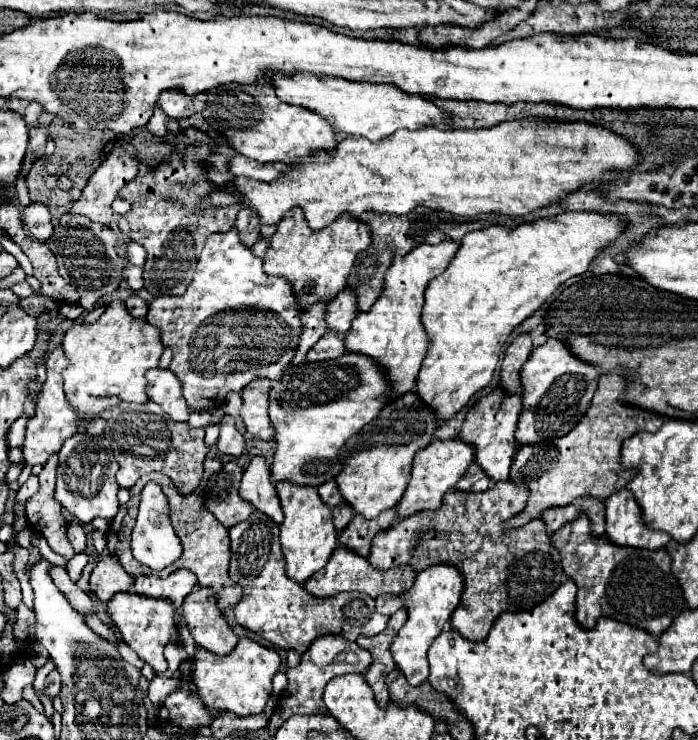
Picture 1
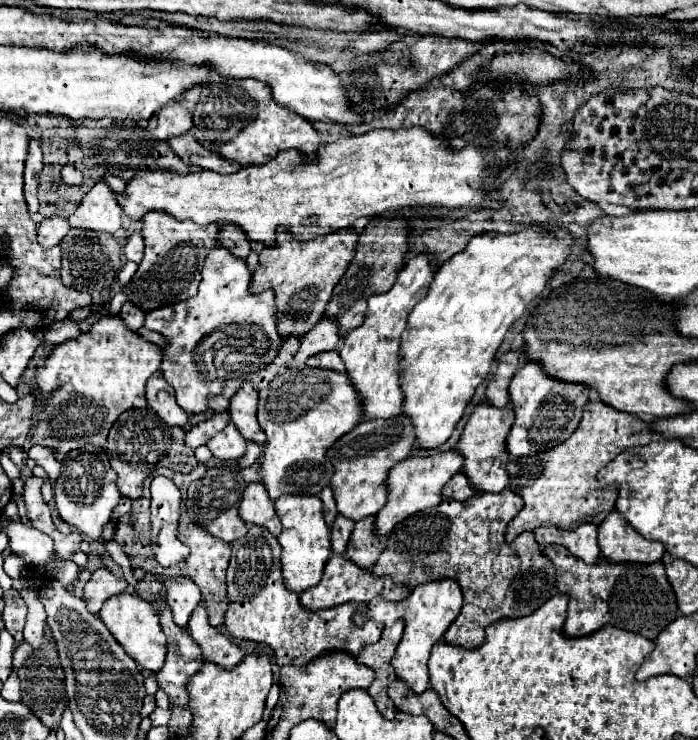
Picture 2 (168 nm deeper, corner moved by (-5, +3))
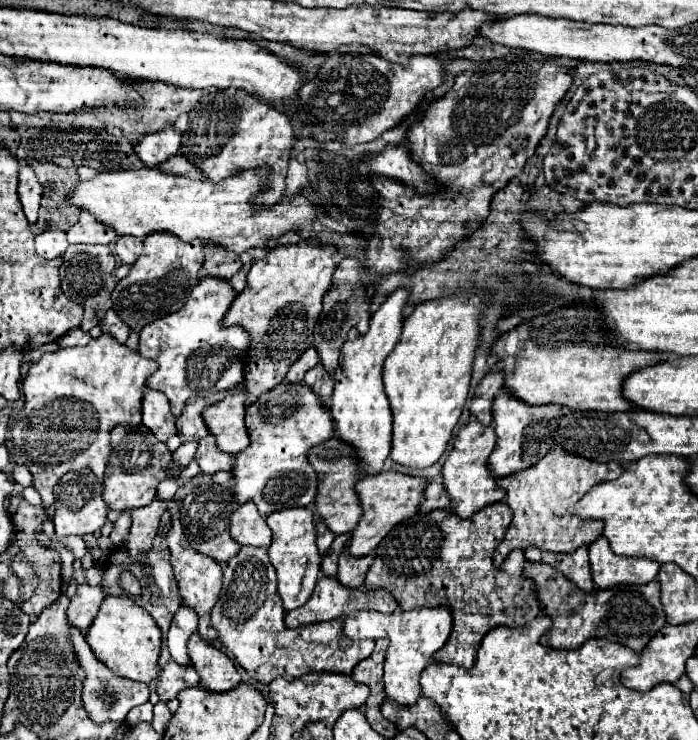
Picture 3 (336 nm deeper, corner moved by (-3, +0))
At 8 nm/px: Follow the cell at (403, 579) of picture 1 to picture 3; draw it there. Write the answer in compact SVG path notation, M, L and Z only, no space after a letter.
M322 575L316 583L316 589L312 593L312 597L298 609L292 609L286 613L286 627L300 627L300 625L306 625L306 623L320 623L320 621L332 621L332 619L344 619L348 617L352 611L358 611L358 609L374 609L374 611L380 611L380 613L392 613L396 611L398 603L396 599L390 595L390 591L384 591L384 589L352 589L352 587L342 587L342 583L338 583L336 577L328 577L328 575Z

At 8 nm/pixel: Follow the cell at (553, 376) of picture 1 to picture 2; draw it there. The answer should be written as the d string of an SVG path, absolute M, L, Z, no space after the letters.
M528 362L514 374L508 392L516 416L506 438L510 458L534 456L562 444L578 428L582 408L590 400L588 388L580 388L580 384L552 384L552 380L544 380L544 372L536 364Z

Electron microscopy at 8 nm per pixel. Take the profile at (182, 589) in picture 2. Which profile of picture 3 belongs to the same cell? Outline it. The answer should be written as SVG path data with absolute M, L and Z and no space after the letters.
M182 605L174 615L174 621L168 631L168 643L166 643L170 655L180 665L190 663L190 657L186 651L186 641L196 631L196 625L198 625L198 617L194 615L194 611L190 611L190 607Z

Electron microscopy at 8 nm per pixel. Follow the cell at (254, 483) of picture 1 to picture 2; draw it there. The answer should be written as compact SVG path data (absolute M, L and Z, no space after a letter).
M260 482L246 486L244 498L238 506L238 514L246 524L266 528L274 536L278 536L282 532L280 522L276 520L274 502L268 500L268 492L264 492L264 484L260 484Z

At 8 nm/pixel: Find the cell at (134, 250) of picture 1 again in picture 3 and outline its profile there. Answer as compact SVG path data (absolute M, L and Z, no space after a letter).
M118 237L116 241L116 255L120 257L122 263L132 265L140 255L142 255L142 239L134 239L134 237Z

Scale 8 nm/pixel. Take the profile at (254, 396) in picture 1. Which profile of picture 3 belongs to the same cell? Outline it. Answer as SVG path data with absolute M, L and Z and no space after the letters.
M232 393L222 401L204 409L204 421L210 433L216 435L216 443L222 451L236 455L250 445L250 433L246 431L246 393Z

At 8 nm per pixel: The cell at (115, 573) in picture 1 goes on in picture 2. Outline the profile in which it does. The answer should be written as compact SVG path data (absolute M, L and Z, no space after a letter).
M98 568L92 578L86 582L84 586L84 594L82 600L86 602L88 612L98 614L102 604L110 598L116 596L120 592L126 590L126 580L124 578L116 578L112 572L108 572L106 568Z

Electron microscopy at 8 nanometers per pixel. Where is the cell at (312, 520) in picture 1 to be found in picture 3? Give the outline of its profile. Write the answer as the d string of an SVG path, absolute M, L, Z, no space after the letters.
M288 507L286 511L274 511L274 515L266 517L268 527L272 529L272 545L268 547L270 563L278 571L278 593L284 601L284 609L296 609L302 607L320 577L320 561L322 555L318 555L316 547L316 525L314 525L314 513L308 507Z

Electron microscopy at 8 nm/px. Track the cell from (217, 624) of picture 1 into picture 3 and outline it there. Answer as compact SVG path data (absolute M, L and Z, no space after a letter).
M198 631L190 637L188 651L192 665L200 673L202 687L210 691L228 691L242 681L240 673L234 667L234 661L224 651L202 639Z

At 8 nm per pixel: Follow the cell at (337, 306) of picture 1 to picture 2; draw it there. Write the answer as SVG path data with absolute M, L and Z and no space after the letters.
M322 320L312 332L308 332L308 336L302 338L300 342L300 348L294 356L294 362L298 366L302 366L306 362L306 358L310 356L316 356L320 352L330 352L330 350L340 350L340 344L342 344L342 338L338 336L336 332L336 326L330 324L332 320Z

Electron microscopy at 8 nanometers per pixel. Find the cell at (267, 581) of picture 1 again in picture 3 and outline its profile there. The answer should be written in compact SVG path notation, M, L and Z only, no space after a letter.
M240 547L238 555L224 565L224 587L212 609L212 627L220 633L222 645L254 681L270 683L278 675L298 679L314 671L350 675L374 649L372 639L346 639L342 635L342 619L290 629L284 623L284 615L282 599L278 599L278 577L268 559L268 549Z

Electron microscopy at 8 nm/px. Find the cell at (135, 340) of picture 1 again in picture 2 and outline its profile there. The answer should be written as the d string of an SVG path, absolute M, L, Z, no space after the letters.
M98 316L88 334L80 334L74 340L58 344L52 350L52 354L44 360L44 364L36 368L32 380L42 394L40 398L42 410L36 416L38 424L30 436L32 444L50 448L52 446L50 440L62 442L86 438L86 442L104 448L108 430L122 412L132 408L146 408L146 380L158 372L160 362L162 362L160 346L142 340L136 332L128 330L118 316Z

